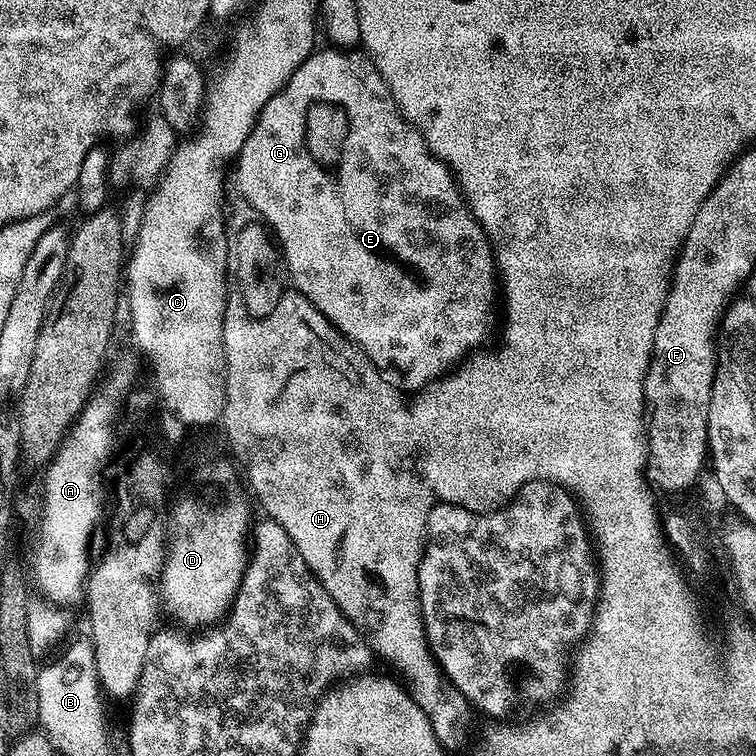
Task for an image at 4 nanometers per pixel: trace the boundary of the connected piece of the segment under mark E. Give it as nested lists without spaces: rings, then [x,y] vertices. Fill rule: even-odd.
[[[332,46],[326,48],[325,52],[320,52],[320,50],[313,51],[312,55],[306,58],[306,62],[302,62],[302,66],[298,66],[298,70],[294,70],[294,74],[288,80],[288,84],[281,92],[274,94],[274,98],[270,98],[270,102],[266,102],[266,106],[260,111],[260,116],[280,116],[280,114],[322,114],[322,116],[310,116],[310,118],[314,118],[316,124],[324,124],[324,126],[322,126],[324,132],[322,132],[322,134],[316,134],[316,140],[322,138],[322,148],[324,148],[324,150],[322,150],[324,156],[322,156],[322,160],[318,160],[318,162],[322,162],[322,166],[324,166],[324,164],[330,166],[332,160],[334,160],[334,166],[340,166],[340,168],[342,168],[342,154],[346,154],[346,180],[322,180],[322,182],[256,182],[256,131],[252,128],[250,134],[246,138],[246,142],[242,146],[240,155],[234,164],[234,172],[236,168],[236,180],[240,183],[240,190],[238,190],[238,192],[241,197],[253,204],[254,208],[257,210],[259,219],[267,225],[271,235],[278,241],[278,248],[282,253],[283,263],[285,265],[288,263],[288,272],[292,275],[293,282],[296,283],[293,284],[295,291],[302,293],[302,295],[305,296],[305,298],[307,298],[310,303],[313,304],[313,306],[315,306],[315,308],[317,308],[317,310],[320,311],[339,332],[341,332],[342,335],[347,336],[353,344],[357,344],[357,346],[370,358],[372,365],[376,367],[379,372],[384,373],[386,382],[390,382],[390,386],[399,388],[401,393],[414,394],[423,388],[425,384],[431,383],[433,380],[437,379],[441,373],[451,369],[458,361],[467,357],[474,349],[477,349],[481,345],[479,343],[483,340],[484,335],[487,334],[488,319],[492,316],[492,298],[495,294],[497,297],[498,294],[496,262],[492,259],[492,246],[488,243],[488,238],[485,236],[483,230],[480,229],[480,223],[472,217],[472,211],[468,209],[468,204],[464,201],[464,195],[460,192],[460,188],[457,186],[456,179],[452,176],[452,172],[445,164],[443,164],[443,162],[441,162],[441,160],[438,159],[438,157],[433,156],[432,153],[429,152],[426,142],[420,137],[420,133],[417,132],[399,112],[397,112],[396,103],[392,100],[392,95],[386,86],[386,82],[382,78],[382,74],[378,74],[378,70],[372,65],[372,62],[368,59],[367,55],[360,50],[337,50]],[[328,114],[344,114],[344,116],[338,116],[340,120],[334,120],[334,122],[338,122],[338,124],[336,124],[338,130],[336,130],[334,136],[332,136],[332,132],[330,132],[330,128],[332,128],[330,122],[332,122],[332,120],[330,120]]]

